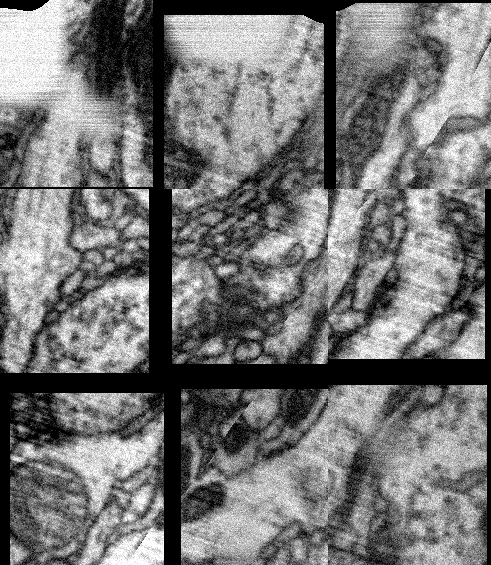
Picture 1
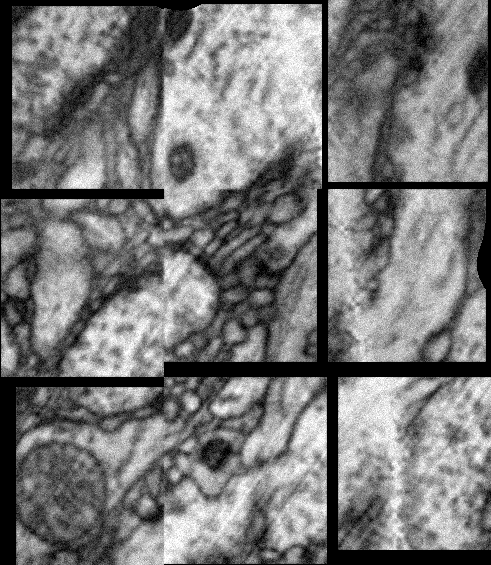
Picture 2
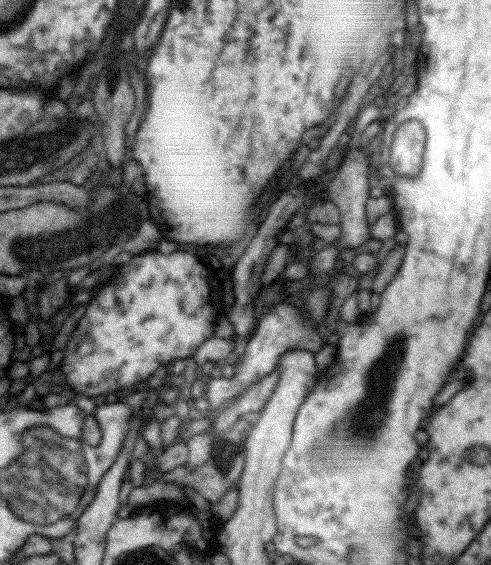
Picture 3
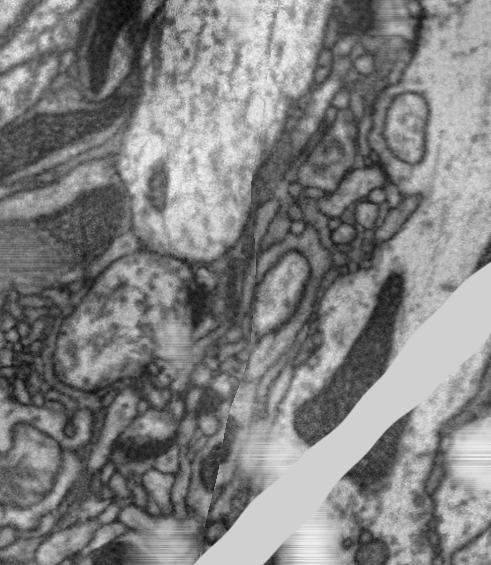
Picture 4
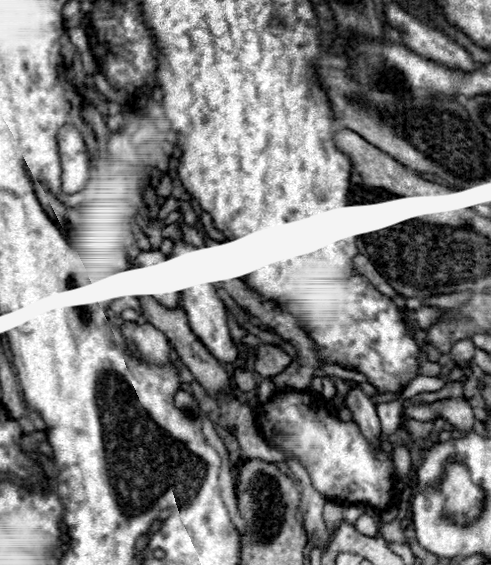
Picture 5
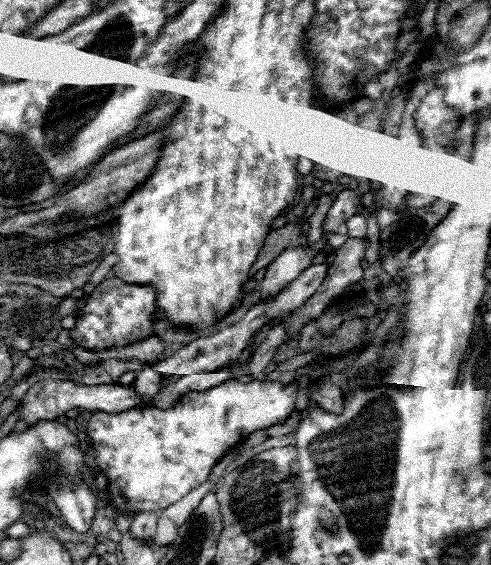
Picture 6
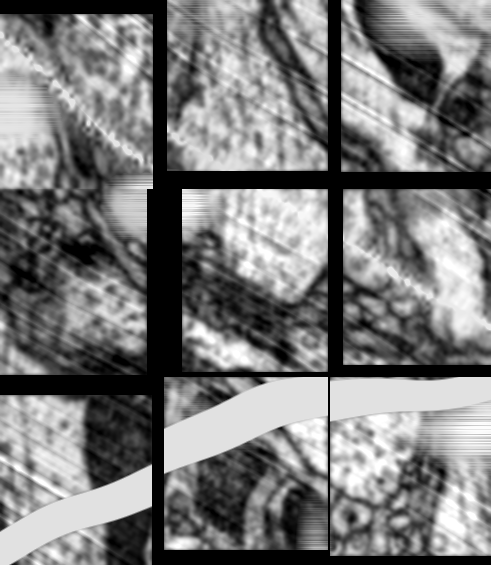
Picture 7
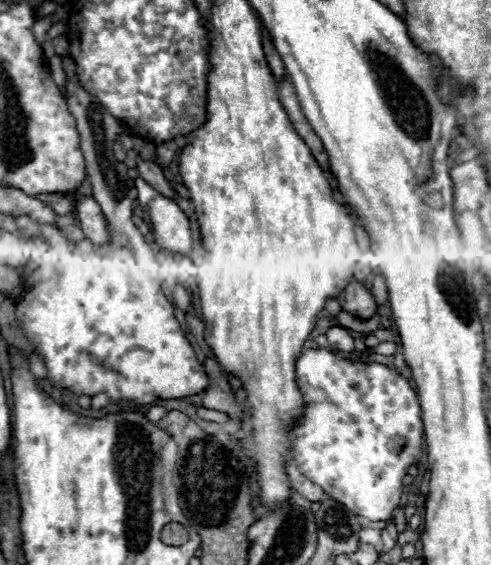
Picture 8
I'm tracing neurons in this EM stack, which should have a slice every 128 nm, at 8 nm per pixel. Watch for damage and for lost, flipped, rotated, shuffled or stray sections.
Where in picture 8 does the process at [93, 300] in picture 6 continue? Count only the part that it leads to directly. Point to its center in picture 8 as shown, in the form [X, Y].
[355, 299]

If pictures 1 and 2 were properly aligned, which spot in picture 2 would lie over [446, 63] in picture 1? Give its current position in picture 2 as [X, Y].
[442, 33]

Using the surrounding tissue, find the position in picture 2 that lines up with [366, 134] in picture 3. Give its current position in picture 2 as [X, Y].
[360, 120]

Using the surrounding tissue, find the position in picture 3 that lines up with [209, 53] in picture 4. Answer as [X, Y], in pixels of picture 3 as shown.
[229, 56]

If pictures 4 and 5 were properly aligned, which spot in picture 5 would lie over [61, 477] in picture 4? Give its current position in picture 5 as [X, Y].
[419, 513]

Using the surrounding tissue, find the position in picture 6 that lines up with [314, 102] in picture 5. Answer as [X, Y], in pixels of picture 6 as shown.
[156, 114]

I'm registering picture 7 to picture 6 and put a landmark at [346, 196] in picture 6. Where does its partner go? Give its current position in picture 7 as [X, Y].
[102, 185]

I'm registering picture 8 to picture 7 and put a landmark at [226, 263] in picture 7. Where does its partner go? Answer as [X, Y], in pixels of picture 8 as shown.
[214, 284]

